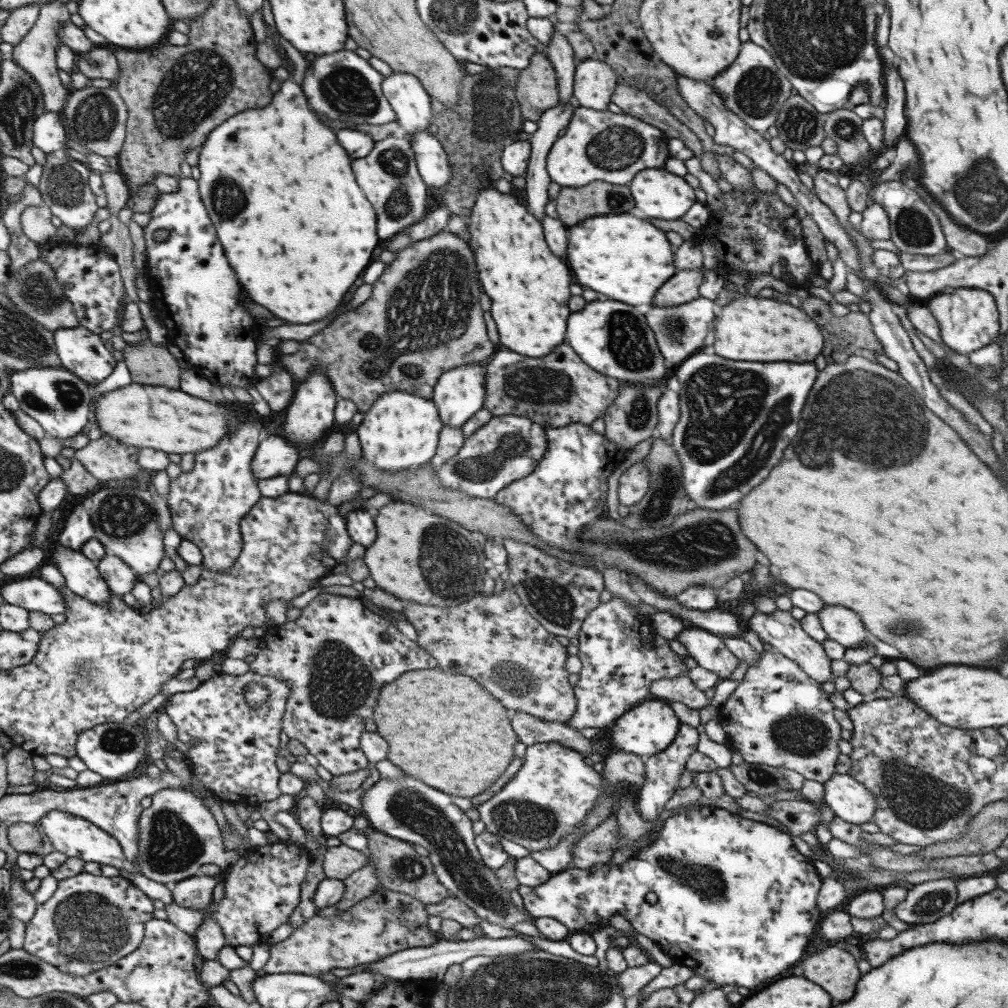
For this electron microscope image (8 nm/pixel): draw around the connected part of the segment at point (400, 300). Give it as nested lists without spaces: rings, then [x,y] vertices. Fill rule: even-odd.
[[[443,230],[429,238],[413,241],[409,246],[397,250],[394,252],[395,258],[391,262],[387,263],[383,270],[383,274],[377,278],[377,282],[373,284],[373,292],[371,292],[371,298],[365,300],[361,306],[357,306],[355,310],[351,312],[345,312],[334,316],[333,321],[329,322],[325,328],[319,330],[317,334],[300,342],[297,352],[292,354],[284,354],[281,357],[276,358],[276,363],[285,368],[291,375],[291,378],[295,378],[297,382],[305,382],[307,376],[310,373],[323,372],[327,376],[327,382],[332,384],[332,389],[337,398],[348,398],[355,403],[358,412],[364,413],[372,406],[373,401],[389,391],[407,391],[411,394],[422,396],[426,399],[431,399],[433,386],[437,382],[438,377],[447,372],[447,370],[453,370],[457,366],[473,366],[475,364],[484,364],[489,356],[495,351],[496,347],[492,344],[486,334],[485,324],[483,322],[483,312],[479,308],[479,293],[481,291],[480,282],[478,281],[476,264],[474,263],[474,256],[470,245],[465,242],[461,237],[455,236],[448,230]]]

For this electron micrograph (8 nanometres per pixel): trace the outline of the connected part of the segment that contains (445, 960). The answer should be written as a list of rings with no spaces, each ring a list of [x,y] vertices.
[[[441,937],[436,943],[431,946],[415,947],[394,952],[377,962],[370,962],[359,968],[359,972],[366,970],[373,974],[382,974],[389,980],[398,982],[418,983],[421,981],[433,979],[436,982],[441,982],[446,969],[453,964],[461,964],[472,956],[505,956],[506,954],[523,954],[530,950],[538,950],[535,944],[520,937],[505,937],[505,938],[488,938],[475,937],[471,940],[464,941],[448,941]]]

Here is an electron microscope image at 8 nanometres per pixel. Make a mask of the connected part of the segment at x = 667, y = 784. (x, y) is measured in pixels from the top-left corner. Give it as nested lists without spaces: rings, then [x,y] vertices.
[[[681,723],[678,726],[675,738],[665,750],[644,758],[645,774],[643,784],[639,787],[639,795],[635,800],[638,815],[644,822],[653,824],[659,818],[659,814],[663,812],[666,802],[671,799],[671,796],[678,788],[679,776],[681,776],[681,772],[686,766],[687,756],[696,750],[697,743],[697,729]]]

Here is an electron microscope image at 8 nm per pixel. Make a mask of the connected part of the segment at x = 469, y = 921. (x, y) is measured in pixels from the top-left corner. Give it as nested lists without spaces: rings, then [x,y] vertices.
[[[447,895],[441,902],[425,905],[426,916],[438,916],[441,919],[454,920],[464,929],[479,925],[480,919],[473,914],[462,900],[455,895]]]

